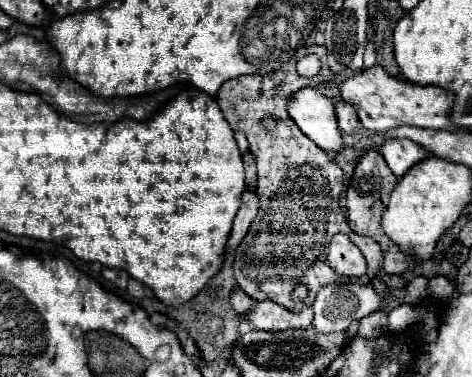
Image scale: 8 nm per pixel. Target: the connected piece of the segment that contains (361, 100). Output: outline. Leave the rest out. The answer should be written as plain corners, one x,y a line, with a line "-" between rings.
374,65
366,71
360,71
340,83
340,97
348,101
356,113
360,123
368,131
386,133
398,125
414,125
426,129
446,129
456,131
450,121
450,109
454,103
454,95
440,87
422,87
416,83
408,83
404,79
388,75
380,65

